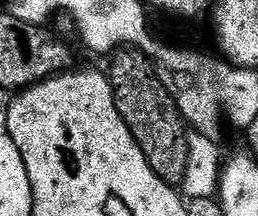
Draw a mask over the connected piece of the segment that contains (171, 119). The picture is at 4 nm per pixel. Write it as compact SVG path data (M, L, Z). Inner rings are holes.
M137 49L115 50L108 70L108 78L114 90L116 109L128 125L136 145L144 153L148 165L165 183L181 184L188 169L188 124L183 119L176 101L157 79L156 69L144 52Z

